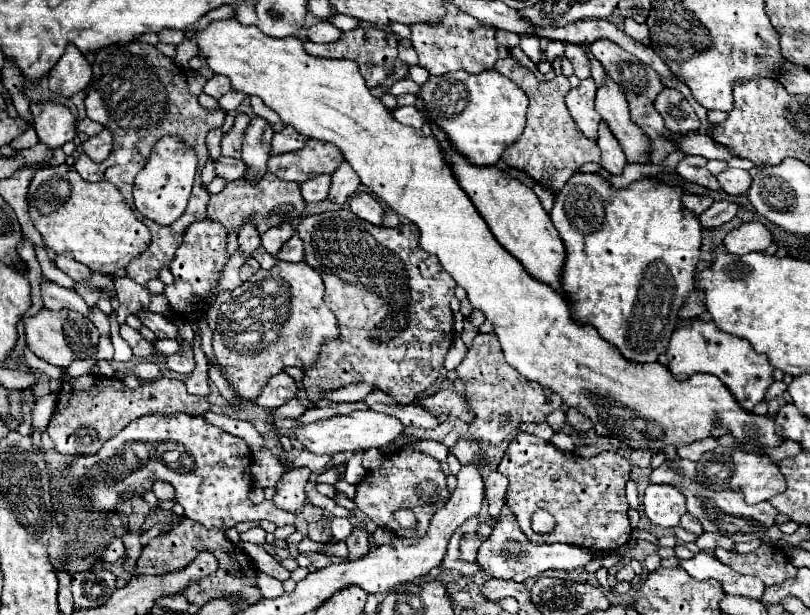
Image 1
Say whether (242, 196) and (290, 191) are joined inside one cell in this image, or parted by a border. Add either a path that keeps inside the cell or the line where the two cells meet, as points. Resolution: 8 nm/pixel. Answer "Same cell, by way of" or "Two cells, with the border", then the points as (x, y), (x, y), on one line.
Same cell, by way of (241, 194)

